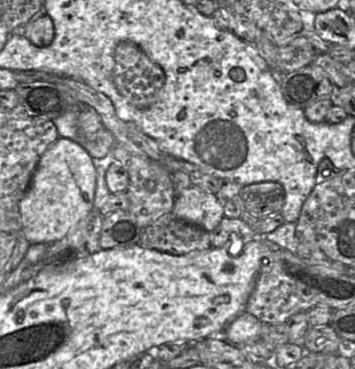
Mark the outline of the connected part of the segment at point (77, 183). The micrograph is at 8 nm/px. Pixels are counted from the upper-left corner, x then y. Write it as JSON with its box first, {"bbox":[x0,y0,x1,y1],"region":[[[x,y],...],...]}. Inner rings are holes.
{"bbox":[19,137,96,245],"region":[[[59,137],[42,155],[19,203],[21,232],[31,244],[50,245],[93,210],[96,170],[92,157],[78,143]]]}

